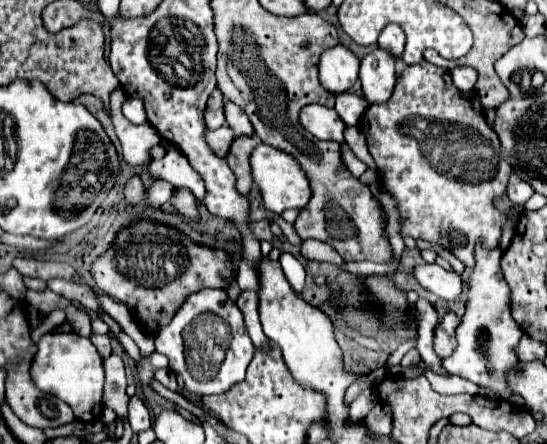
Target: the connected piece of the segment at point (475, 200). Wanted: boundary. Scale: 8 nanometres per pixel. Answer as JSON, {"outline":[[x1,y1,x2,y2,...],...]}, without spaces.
{"outline":[[429,61,403,67,389,101,371,105,369,111,365,111,359,127,365,133,369,153,379,167,381,185,399,201,403,235,411,235,413,239,421,237,433,245,453,251,453,255,461,259,465,267,475,267,473,253,477,241,491,249,499,247,503,215,497,211,497,207,493,207,493,199,497,199,497,195,505,195,513,169,503,157,497,133,485,121,481,101,477,95,473,99,473,93,457,91,447,69,441,69]]}

